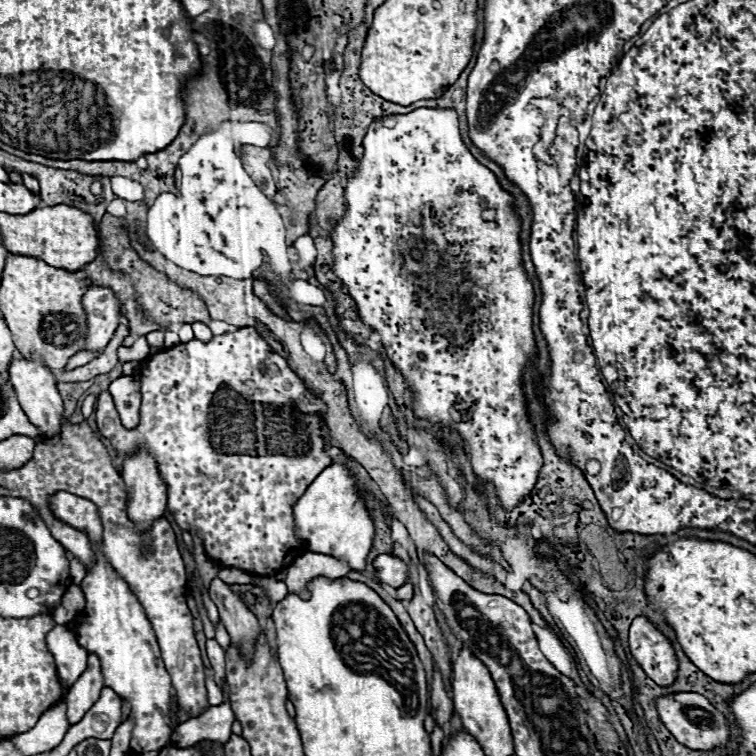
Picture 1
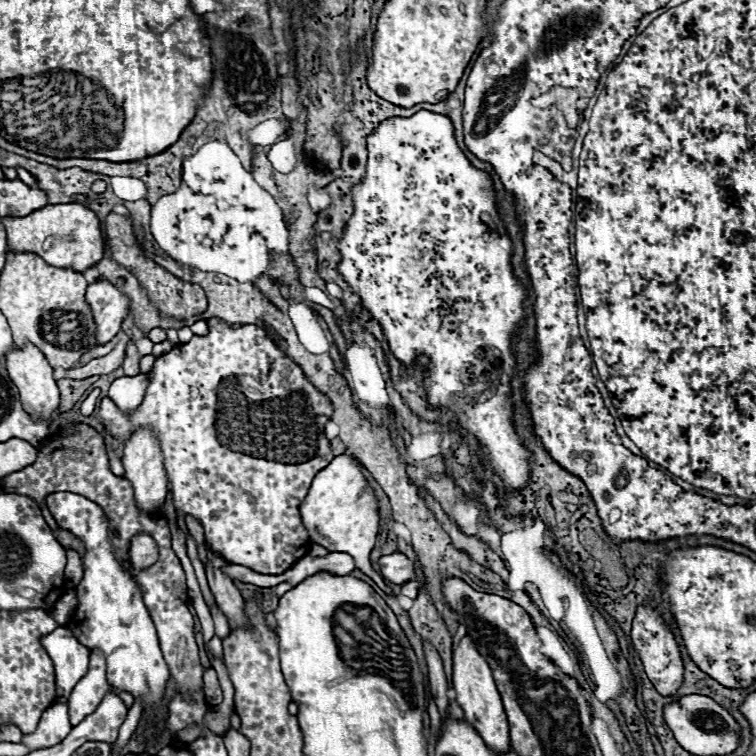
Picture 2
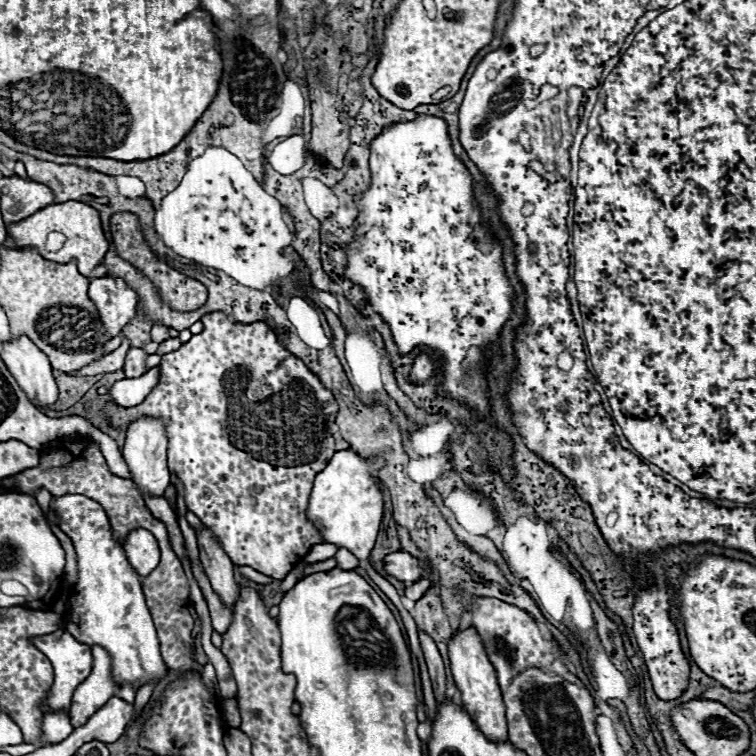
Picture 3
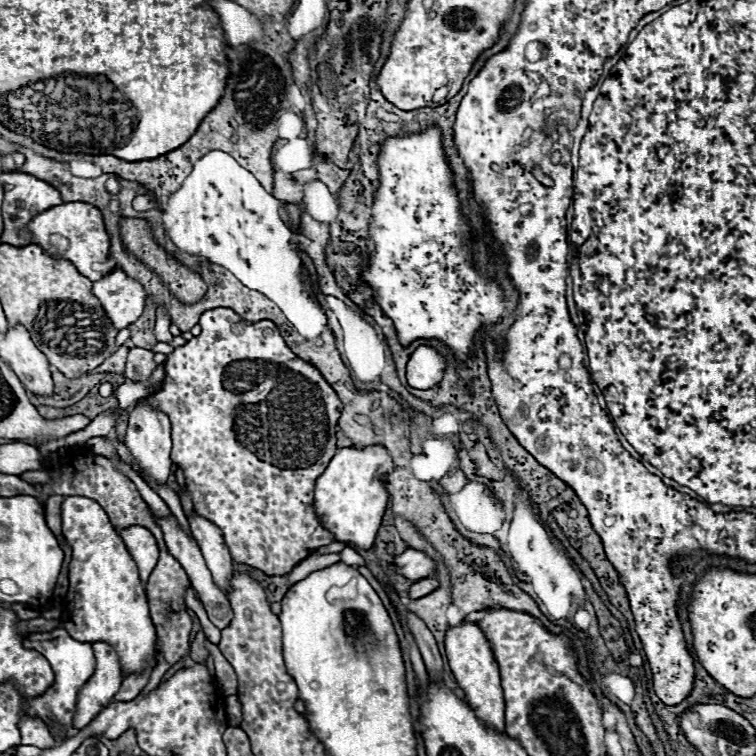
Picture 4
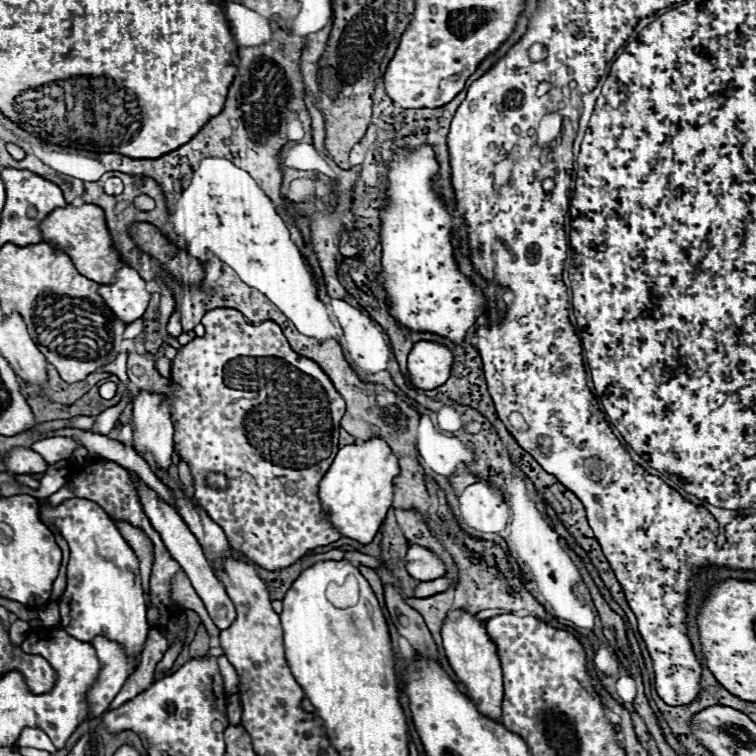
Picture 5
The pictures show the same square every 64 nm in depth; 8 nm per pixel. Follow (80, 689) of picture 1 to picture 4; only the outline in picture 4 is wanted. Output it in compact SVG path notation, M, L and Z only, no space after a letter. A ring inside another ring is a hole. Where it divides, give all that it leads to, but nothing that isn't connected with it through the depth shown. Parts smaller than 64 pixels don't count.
M104 642L92 644L94 656L96 656L96 670L90 676L90 680L80 688L78 700L76 700L76 712L74 712L74 728L84 728L104 704L110 704L114 694L118 692L122 684L122 672L116 652L108 648Z

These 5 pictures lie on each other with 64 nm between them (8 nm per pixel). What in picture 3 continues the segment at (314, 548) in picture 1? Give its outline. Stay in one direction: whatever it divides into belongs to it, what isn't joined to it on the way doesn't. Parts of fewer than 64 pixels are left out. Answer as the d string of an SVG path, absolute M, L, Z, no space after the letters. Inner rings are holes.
M350 450L336 452L332 456L332 460L328 462L328 466L322 472L316 474L314 488L312 488L312 494L310 494L310 500L308 500L308 508L306 508L306 516L314 524L314 528L320 532L320 536L326 544L336 544L338 548L346 548L360 560L360 566L366 568L366 572L375 584L399 610L406 628L411 655L416 658L417 662L420 662L420 678L422 678L426 714L428 714L428 718L434 718L436 716L436 700L434 700L430 678L428 678L428 669L420 647L416 623L410 613L403 607L400 595L394 586L380 576L368 562L368 556L370 556L370 550L374 548L374 540L376 540L380 520L382 520L384 502L382 502L382 494L376 486L376 476L374 476L374 472L380 470L382 466L384 466L384 460L380 460L380 458L364 460L356 452L350 452Z

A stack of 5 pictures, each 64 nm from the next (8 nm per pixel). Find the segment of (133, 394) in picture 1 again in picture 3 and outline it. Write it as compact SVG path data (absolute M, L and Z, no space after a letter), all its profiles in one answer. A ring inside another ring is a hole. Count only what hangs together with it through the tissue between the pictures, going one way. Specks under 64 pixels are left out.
M158 366L150 368L146 374L138 378L118 380L110 388L110 396L122 408L132 408L132 406L138 406L148 396L148 392L154 388L156 382L158 382Z

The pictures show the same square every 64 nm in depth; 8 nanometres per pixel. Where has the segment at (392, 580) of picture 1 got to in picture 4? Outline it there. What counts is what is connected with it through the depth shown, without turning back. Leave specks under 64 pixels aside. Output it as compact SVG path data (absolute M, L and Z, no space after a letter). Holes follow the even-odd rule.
M404 550L394 558L394 570L408 580L422 580L434 574L436 562L418 550Z

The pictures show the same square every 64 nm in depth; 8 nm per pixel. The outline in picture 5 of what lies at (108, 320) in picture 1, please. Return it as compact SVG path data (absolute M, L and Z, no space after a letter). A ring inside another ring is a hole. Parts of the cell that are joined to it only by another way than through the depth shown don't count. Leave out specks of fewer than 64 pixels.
M122 266L116 272L116 280L112 284L100 284L98 294L104 298L114 316L124 324L140 320L150 300L146 282L138 276L136 270L128 266Z

